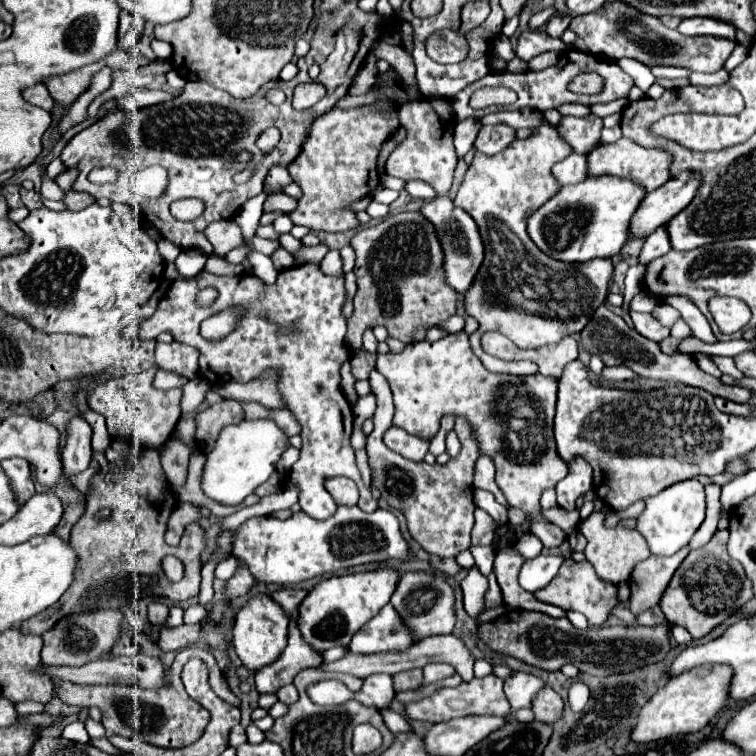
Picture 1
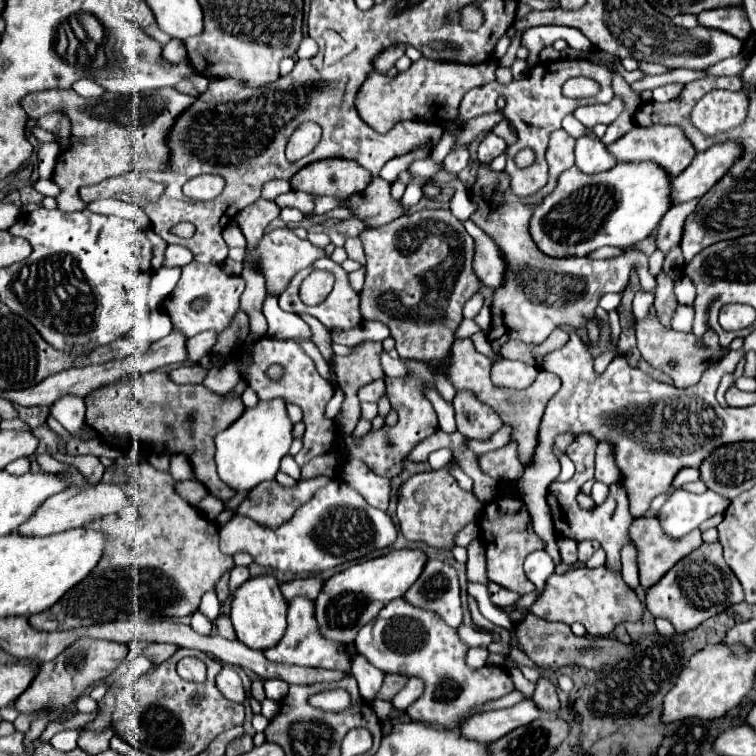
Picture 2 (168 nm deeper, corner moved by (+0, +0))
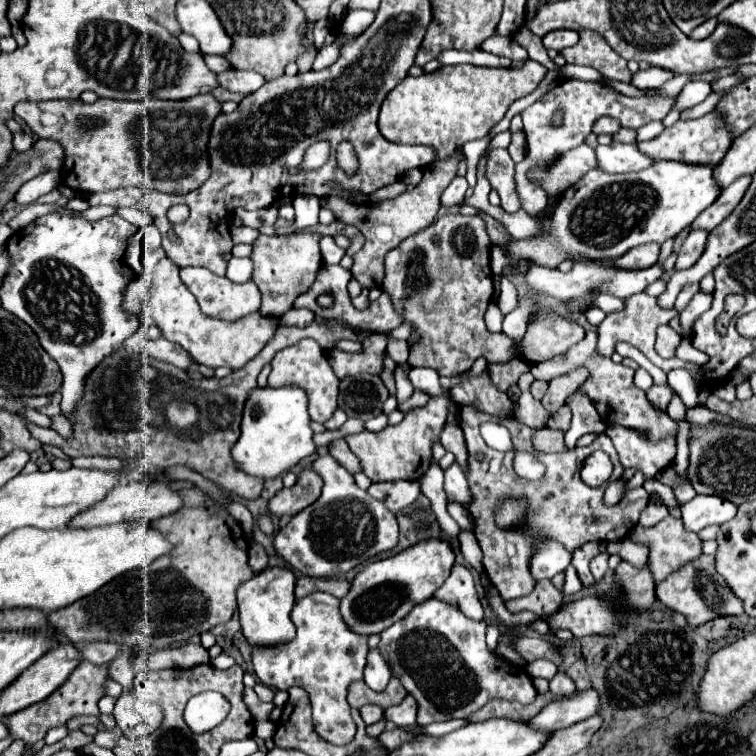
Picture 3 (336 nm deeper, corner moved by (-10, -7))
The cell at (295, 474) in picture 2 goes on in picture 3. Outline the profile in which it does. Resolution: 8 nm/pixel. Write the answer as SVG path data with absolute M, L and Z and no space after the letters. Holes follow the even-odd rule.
M320 455L312 471L324 481L322 495L310 507L290 519L274 537L276 553L296 571L308 577L344 575L356 565L398 545L398 521L388 509L354 483L354 477L330 455Z

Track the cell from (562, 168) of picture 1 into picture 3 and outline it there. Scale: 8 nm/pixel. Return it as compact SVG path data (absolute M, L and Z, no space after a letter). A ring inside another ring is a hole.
M624 143L598 145L596 159L598 159L598 169L606 173L642 171L652 165L652 159L648 159L646 155L640 155L636 151L636 145L624 145Z

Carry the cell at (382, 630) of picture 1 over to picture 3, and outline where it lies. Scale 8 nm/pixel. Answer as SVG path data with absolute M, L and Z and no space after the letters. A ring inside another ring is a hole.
M438 599L416 605L404 619L382 631L378 649L388 661L392 675L416 697L420 727L434 721L466 719L492 699L528 705L538 695L522 667L488 653L484 621L470 621L458 607Z

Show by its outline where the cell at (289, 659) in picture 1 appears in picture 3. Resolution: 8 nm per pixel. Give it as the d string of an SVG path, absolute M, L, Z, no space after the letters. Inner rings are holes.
M310 593L302 599L298 599L292 609L296 637L290 643L276 645L276 647L256 647L254 655L252 655L252 663L254 663L256 677L268 687L276 687L276 689L290 689L292 685L304 687L310 695L310 701L316 705L316 711L314 711L316 733L320 733L322 739L326 739L334 745L346 745L354 739L354 733L356 733L356 723L350 717L350 705L346 701L346 695L348 695L350 683L362 679L366 655L368 655L368 645L366 645L368 637L356 635L356 633L348 631L348 627L344 627L344 619L340 619L338 605L340 605L340 601L328 593Z

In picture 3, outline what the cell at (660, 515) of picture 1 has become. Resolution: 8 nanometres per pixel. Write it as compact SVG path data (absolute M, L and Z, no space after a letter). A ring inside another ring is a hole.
M696 495L682 505L682 523L686 531L702 531L708 525L722 525L736 515L736 505L716 495Z

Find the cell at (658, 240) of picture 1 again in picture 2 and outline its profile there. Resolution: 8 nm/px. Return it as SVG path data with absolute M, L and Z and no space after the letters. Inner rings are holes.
M690 200L690 202L682 202L670 208L670 212L662 218L660 226L658 226L658 248L662 252L668 252L670 248L680 244L682 238L682 228L686 224L686 216L690 216L690 212L694 212L698 200Z

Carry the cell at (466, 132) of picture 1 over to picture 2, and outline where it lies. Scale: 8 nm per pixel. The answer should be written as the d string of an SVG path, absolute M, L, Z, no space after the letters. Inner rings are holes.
M460 148L460 150L454 150L450 152L446 158L444 158L444 168L448 174L454 174L458 176L460 170L464 170L468 166L468 148Z

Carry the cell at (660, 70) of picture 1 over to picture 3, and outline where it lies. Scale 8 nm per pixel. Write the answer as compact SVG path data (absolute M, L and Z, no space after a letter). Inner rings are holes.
M648 67L648 69L640 69L634 75L634 87L638 87L638 89L656 89L662 83L666 83L668 79L672 79L672 71L664 71L660 67Z

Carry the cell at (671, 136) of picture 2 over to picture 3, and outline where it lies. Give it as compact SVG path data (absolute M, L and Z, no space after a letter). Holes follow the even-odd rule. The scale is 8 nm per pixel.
M712 113L692 119L692 121L676 121L672 127L666 127L658 137L650 141L640 141L638 151L650 159L670 159L670 161L680 161L688 165L716 165L724 153L728 151L732 139L728 139L728 131L720 131L716 127L716 119L712 119Z

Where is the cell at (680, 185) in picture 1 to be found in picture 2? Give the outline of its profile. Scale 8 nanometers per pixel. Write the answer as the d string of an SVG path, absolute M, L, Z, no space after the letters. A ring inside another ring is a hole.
M726 142L696 154L694 162L672 180L674 204L704 196L704 192L708 192L730 170L730 164L738 160L738 152L742 152L738 144Z

